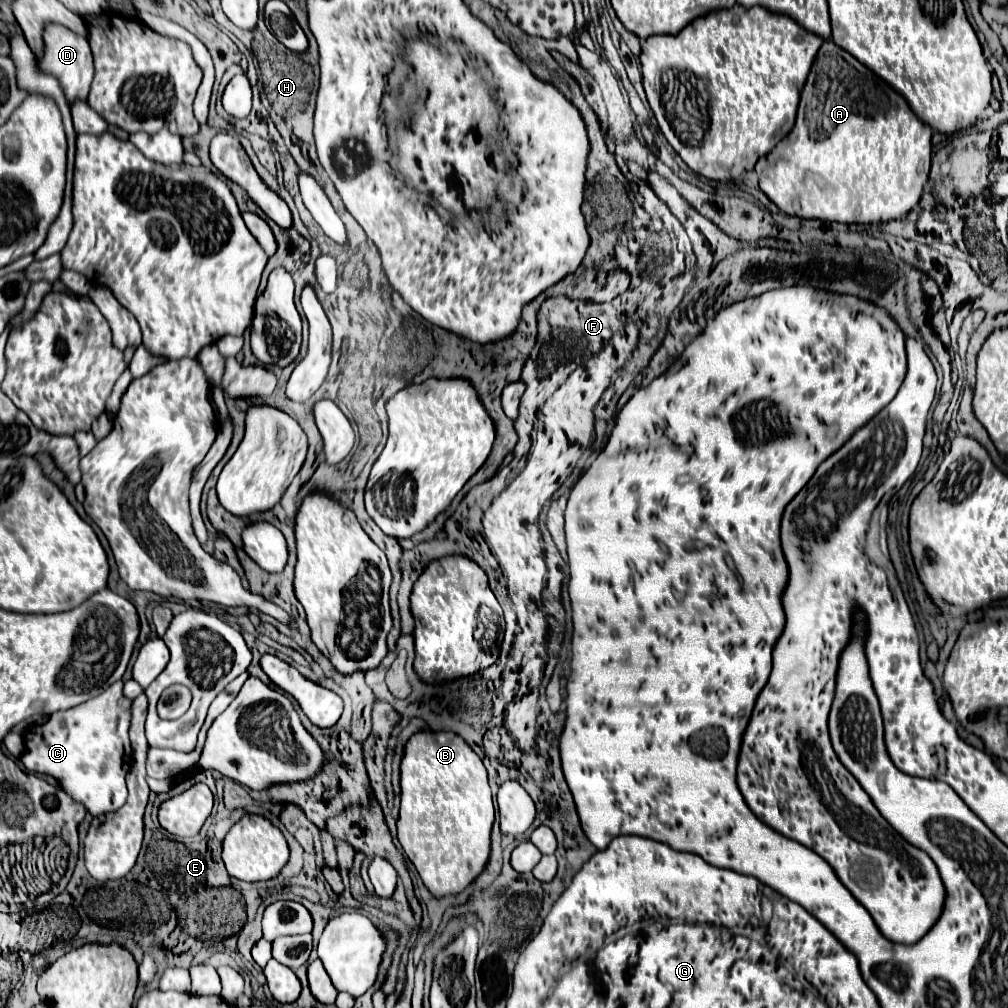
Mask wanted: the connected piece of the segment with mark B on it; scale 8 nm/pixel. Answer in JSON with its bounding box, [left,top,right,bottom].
[398,732,494,898]

